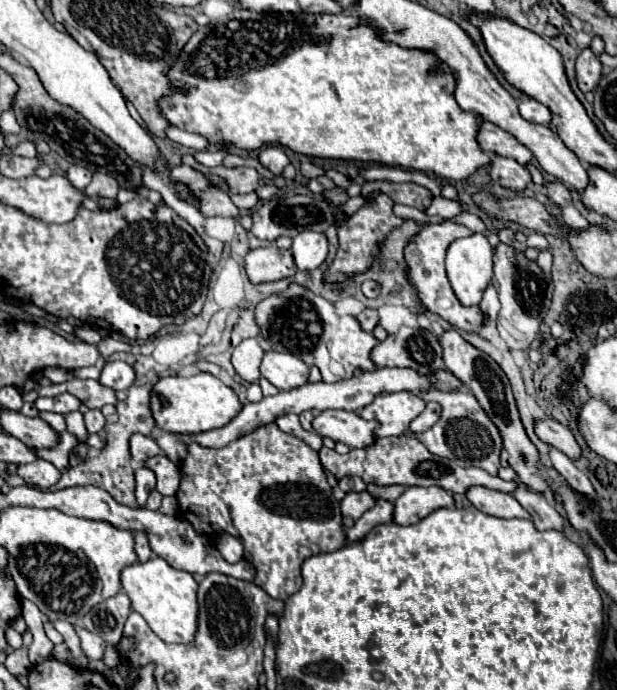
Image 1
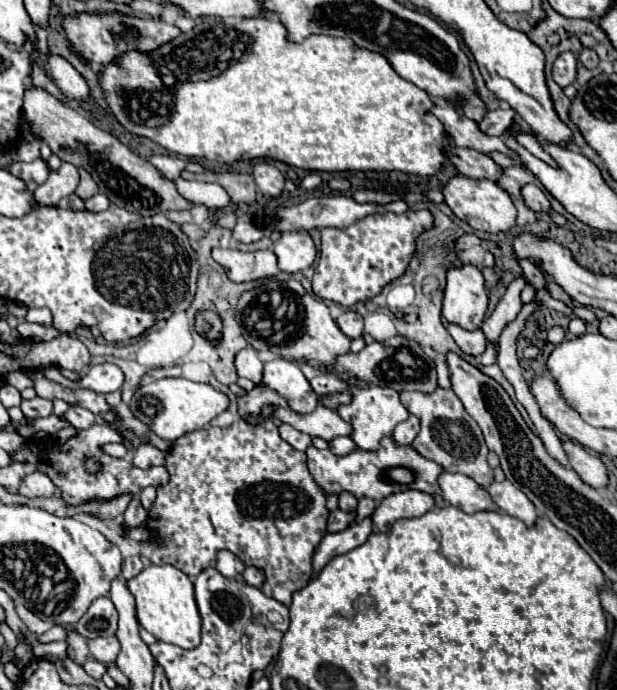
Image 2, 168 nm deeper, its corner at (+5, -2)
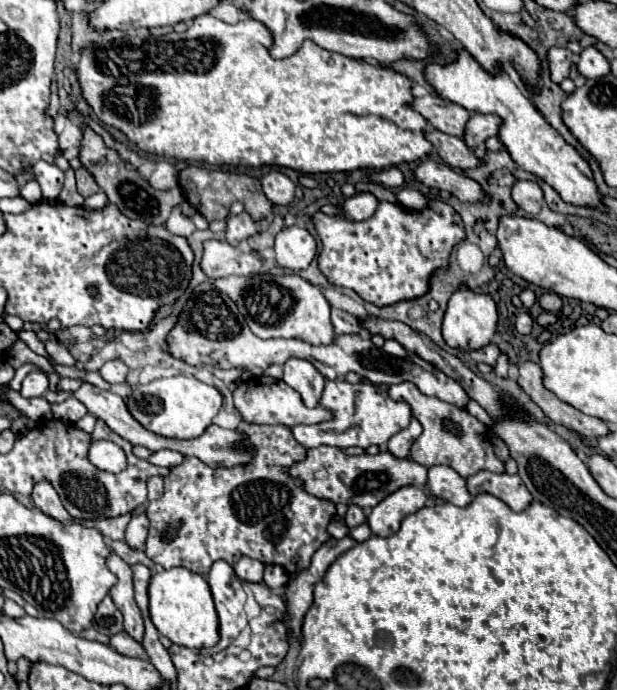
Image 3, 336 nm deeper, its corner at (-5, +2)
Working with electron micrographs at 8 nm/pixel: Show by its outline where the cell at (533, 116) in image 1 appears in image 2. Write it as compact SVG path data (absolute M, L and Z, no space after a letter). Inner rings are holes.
M496 109L496 111L488 111L488 115L480 123L480 129L488 135L508 135L516 121L518 119L514 109Z

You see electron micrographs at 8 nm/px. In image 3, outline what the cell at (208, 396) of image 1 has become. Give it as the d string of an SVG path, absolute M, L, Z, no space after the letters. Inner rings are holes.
M174 375L166 379L156 379L146 385L134 385L130 397L126 399L126 407L130 415L152 433L172 439L194 439L204 433L214 415L220 411L222 395L214 387L200 383L194 377Z

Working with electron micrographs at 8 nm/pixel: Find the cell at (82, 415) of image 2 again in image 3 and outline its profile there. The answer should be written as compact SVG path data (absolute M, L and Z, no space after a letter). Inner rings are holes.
M68 397L62 403L52 403L52 413L58 421L66 421L66 423L76 423L78 419L82 419L88 409L74 397Z

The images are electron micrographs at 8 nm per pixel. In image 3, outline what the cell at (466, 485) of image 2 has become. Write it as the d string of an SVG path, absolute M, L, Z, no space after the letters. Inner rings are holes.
M448 465L428 467L428 479L424 487L430 495L440 497L456 507L466 507L472 501L472 495L466 489L466 479L462 479Z

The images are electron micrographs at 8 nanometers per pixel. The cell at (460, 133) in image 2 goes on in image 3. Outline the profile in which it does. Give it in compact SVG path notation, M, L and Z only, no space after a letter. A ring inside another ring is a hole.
M426 95L414 99L412 109L418 111L430 125L434 125L434 129L454 137L464 135L464 125L470 117L464 107L442 99L440 95Z

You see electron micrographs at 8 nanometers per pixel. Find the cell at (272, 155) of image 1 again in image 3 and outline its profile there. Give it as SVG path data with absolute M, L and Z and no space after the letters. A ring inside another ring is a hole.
M270 171L262 177L262 189L270 203L288 205L294 199L294 183L280 171Z

